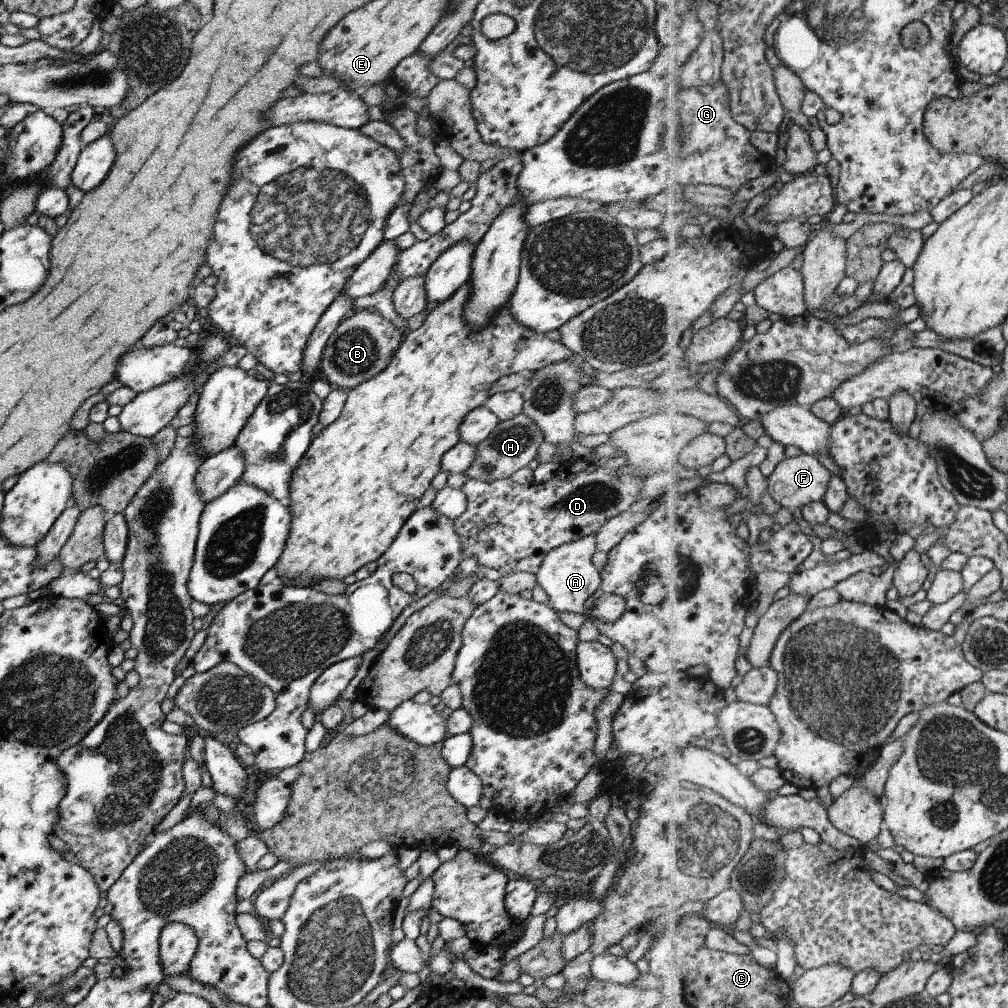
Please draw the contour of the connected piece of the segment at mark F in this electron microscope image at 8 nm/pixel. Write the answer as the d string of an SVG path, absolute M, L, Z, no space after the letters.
M813 455L786 458L773 471L770 495L787 509L802 509L810 502L824 500L832 476Z

